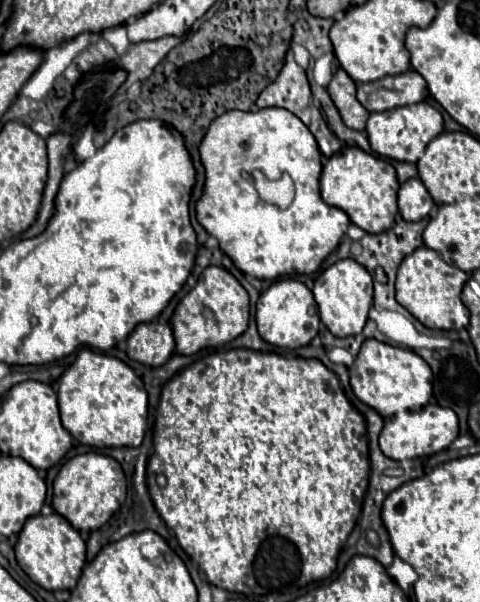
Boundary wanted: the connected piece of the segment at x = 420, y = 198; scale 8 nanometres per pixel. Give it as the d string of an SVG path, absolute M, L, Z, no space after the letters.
M410 178L400 186L398 206L400 206L400 214L404 220L416 222L428 216L430 208L434 206L434 200L424 188L424 184L420 182L420 178Z

